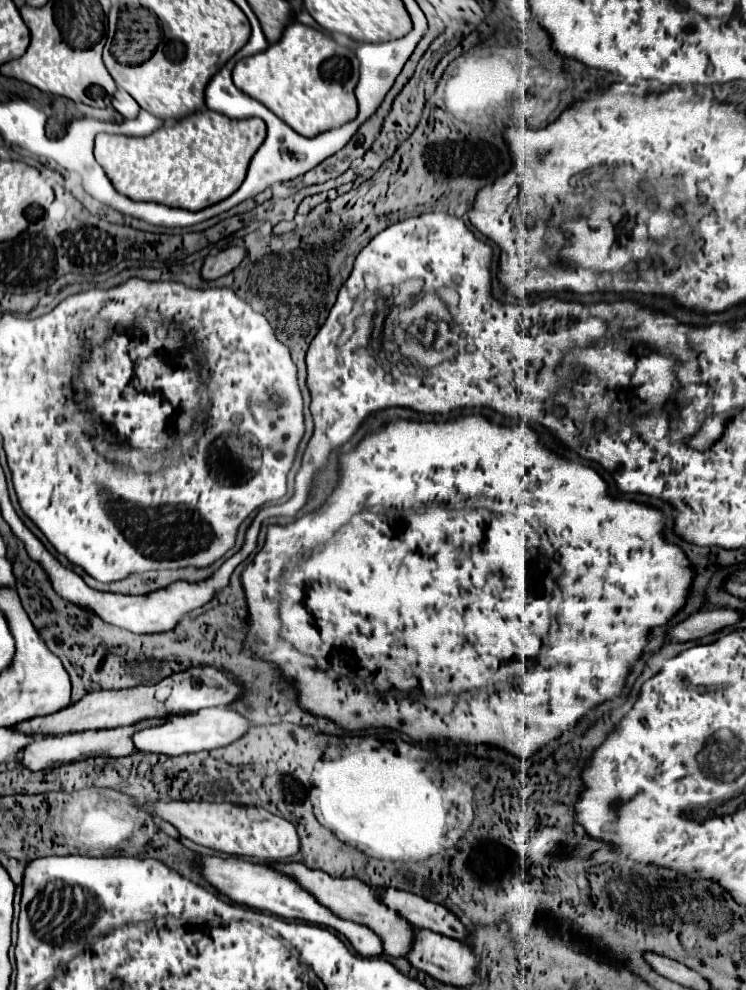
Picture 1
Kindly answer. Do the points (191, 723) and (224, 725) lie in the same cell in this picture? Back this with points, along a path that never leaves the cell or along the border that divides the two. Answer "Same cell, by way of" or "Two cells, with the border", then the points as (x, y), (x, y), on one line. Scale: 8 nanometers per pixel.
Same cell, by way of (208, 727)

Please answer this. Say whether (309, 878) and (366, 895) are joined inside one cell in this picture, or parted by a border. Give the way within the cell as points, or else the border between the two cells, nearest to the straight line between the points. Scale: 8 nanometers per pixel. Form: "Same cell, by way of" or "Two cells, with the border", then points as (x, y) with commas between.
Same cell, by way of (327, 887)

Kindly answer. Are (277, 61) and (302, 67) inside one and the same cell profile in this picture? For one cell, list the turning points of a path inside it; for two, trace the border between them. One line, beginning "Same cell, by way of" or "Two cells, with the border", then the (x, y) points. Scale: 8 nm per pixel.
Same cell, by way of (289, 66)

